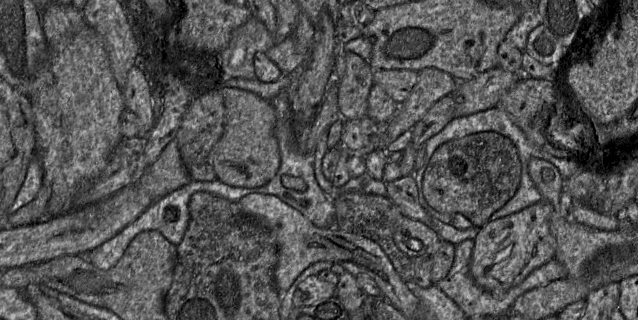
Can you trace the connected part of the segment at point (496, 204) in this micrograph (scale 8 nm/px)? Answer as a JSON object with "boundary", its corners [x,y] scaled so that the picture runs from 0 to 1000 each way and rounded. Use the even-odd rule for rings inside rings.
{"boundary":[[[765,409],[765,413],[749,413],[745,419],[737,419],[719,434],[702,441],[693,450],[691,456],[688,456],[683,466],[683,472],[679,478],[672,503],[672,513],[668,525],[668,534],[665,541],[663,563],[661,563],[661,591],[663,591],[666,625],[685,663],[724,669],[740,694],[741,706],[748,713],[754,713],[768,688],[768,678],[777,659],[785,653],[806,613],[806,606],[812,591],[815,566],[817,566],[817,506],[813,497],[809,456],[804,450],[804,444],[798,431],[779,413]]]}

